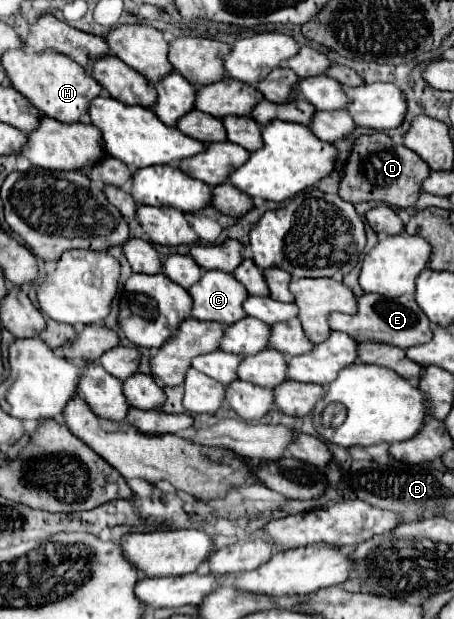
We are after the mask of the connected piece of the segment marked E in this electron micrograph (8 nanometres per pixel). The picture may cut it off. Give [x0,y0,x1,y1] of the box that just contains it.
[327,293,431,349]

